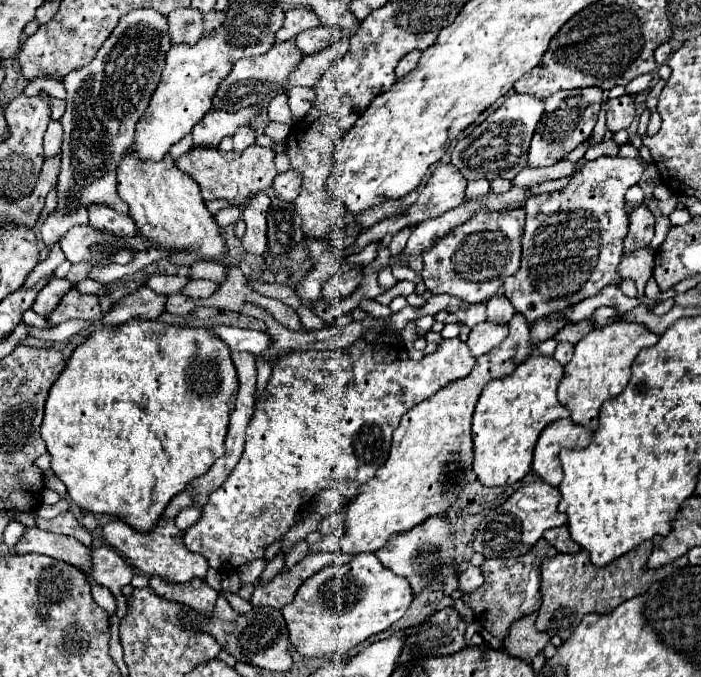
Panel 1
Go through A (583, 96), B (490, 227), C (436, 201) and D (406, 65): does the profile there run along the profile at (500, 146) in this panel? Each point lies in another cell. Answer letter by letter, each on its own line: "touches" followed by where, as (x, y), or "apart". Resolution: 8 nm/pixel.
A: touches (533, 132)
B: apart
C: touches (459, 171)
D: apart

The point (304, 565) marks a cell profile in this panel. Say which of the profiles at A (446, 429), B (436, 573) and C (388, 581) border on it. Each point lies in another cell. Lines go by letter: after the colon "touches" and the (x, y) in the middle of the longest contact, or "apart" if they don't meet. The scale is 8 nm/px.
A: touches (332, 552)
B: apart
C: touches (313, 574)

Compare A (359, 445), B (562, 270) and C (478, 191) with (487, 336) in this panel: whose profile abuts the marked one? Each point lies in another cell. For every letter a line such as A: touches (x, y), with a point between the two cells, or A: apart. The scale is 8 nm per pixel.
A: touches (470, 350)
B: apart
C: apart

